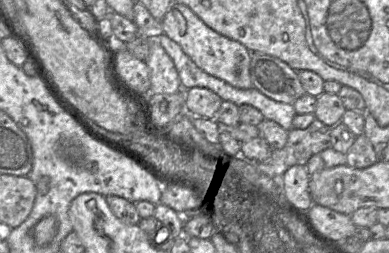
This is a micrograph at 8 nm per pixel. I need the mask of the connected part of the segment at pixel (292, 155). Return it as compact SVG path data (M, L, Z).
M315 118L305 129L289 130L285 146L272 150L266 160L255 163L256 170L274 180L281 180L290 167L305 166L313 155L331 147L331 128Z

